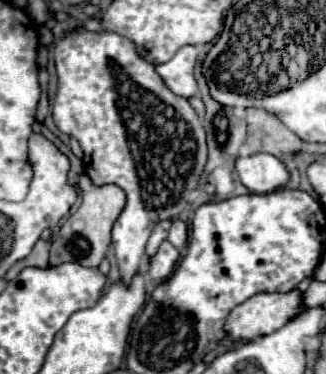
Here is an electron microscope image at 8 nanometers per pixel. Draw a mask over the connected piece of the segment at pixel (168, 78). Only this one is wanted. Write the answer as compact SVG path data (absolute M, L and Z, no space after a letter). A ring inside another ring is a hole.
M182 46L170 62L156 66L156 72L162 76L162 80L174 94L182 98L192 98L198 96L194 66L196 66L196 48Z

